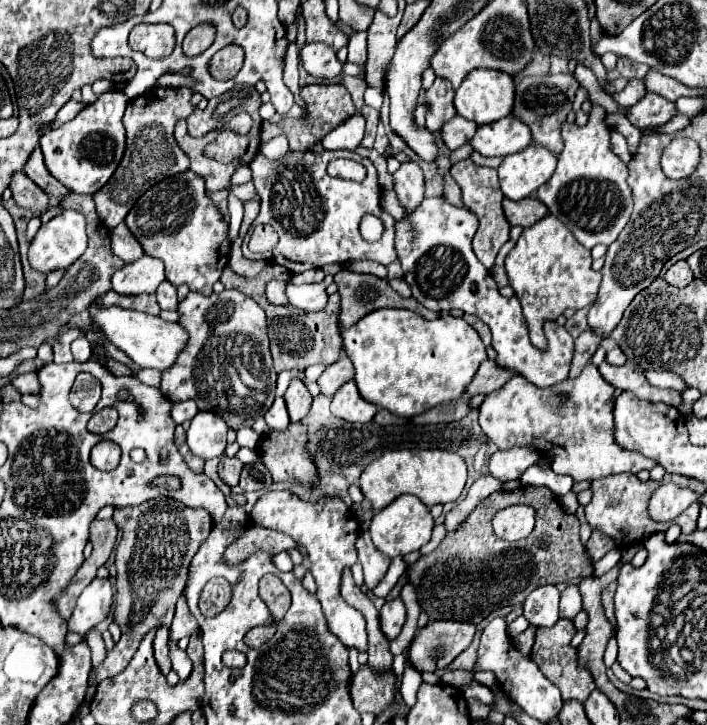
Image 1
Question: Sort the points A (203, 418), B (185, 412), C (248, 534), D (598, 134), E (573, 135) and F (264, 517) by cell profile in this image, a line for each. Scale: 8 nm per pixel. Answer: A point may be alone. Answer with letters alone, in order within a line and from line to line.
A
B
C
D E
F

